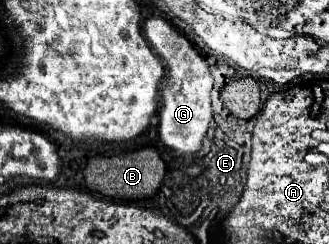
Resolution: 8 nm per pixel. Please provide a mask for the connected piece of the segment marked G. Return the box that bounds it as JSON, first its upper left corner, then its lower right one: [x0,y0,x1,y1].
[144,17,214,155]

